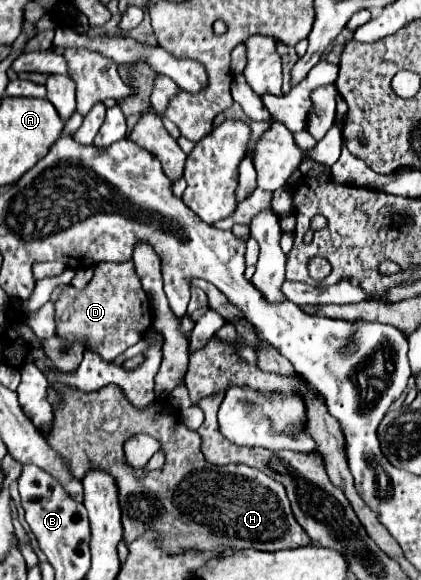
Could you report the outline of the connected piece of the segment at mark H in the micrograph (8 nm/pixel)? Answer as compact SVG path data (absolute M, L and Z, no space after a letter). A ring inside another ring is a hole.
M114 383L92 393L76 391L70 387L58 387L58 391L64 395L64 401L62 407L54 411L54 429L48 435L48 443L64 459L64 463L68 463L68 469L72 471L72 475L76 475L76 479L84 479L84 475L92 467L100 467L102 471L108 471L116 479L126 545L130 545L134 539L144 535L150 527L154 529L154 525L160 531L158 539L164 539L164 549L172 551L172 555L176 555L176 551L196 551L196 547L200 547L202 551L222 553L226 549L248 549L248 547L260 551L278 551L278 549L312 545L312 539L306 535L306 531L298 525L298 521L292 515L284 485L276 483L262 471L248 465L208 463L200 451L200 435L188 429L180 421L170 401L156 399L148 407L138 409ZM136 433L154 435L154 439L158 439L160 449L166 455L166 465L162 469L146 471L144 467L136 469L128 465L124 455L124 443Z

